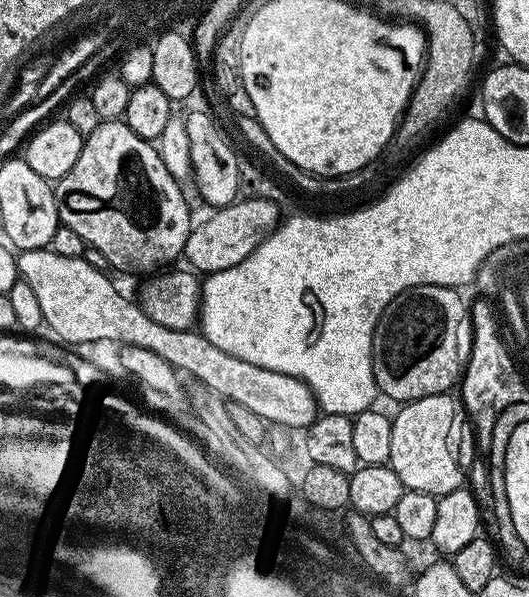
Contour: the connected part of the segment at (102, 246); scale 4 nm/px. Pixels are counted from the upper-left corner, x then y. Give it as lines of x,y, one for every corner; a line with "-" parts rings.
122,119
100,121
97,131
83,139
77,163
73,163
69,172
53,185
55,206
62,224
73,227
83,242
90,248
92,245
113,268
144,275
160,267
170,266
170,261
182,254
187,236
192,231
191,209
187,206
182,187
165,167
158,148
152,142
141,139
141,135
136,135

